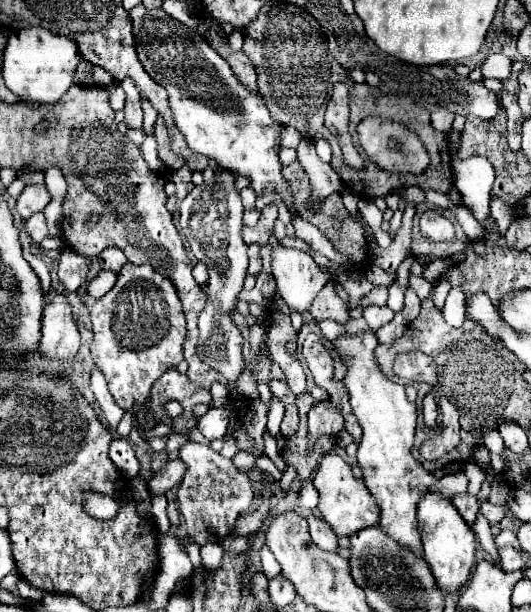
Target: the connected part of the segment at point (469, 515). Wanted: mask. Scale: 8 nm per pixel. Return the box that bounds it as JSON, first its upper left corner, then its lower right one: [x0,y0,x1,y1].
[451,495,479,525]

